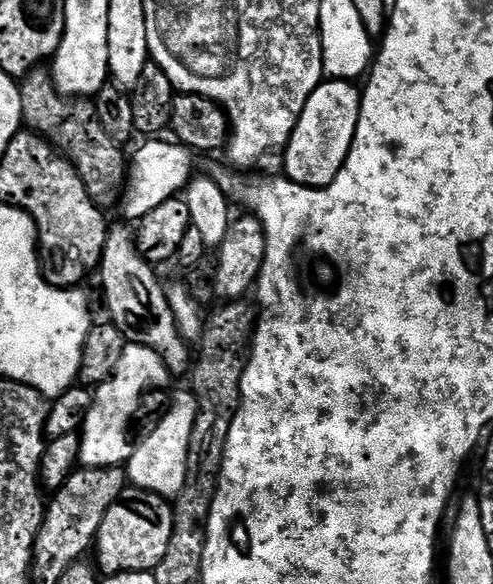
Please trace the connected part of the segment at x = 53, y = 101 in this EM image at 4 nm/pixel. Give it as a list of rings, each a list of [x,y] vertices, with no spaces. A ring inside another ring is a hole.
[[[45,67],[32,69],[27,76],[20,78],[19,84],[23,103],[22,122],[64,153],[75,171],[79,171],[79,179],[83,179],[83,187],[87,187],[87,195],[91,195],[95,204],[103,210],[112,210],[112,205],[126,196],[127,153],[125,157],[125,149],[113,142],[104,131],[94,102],[60,93],[52,72]]]

